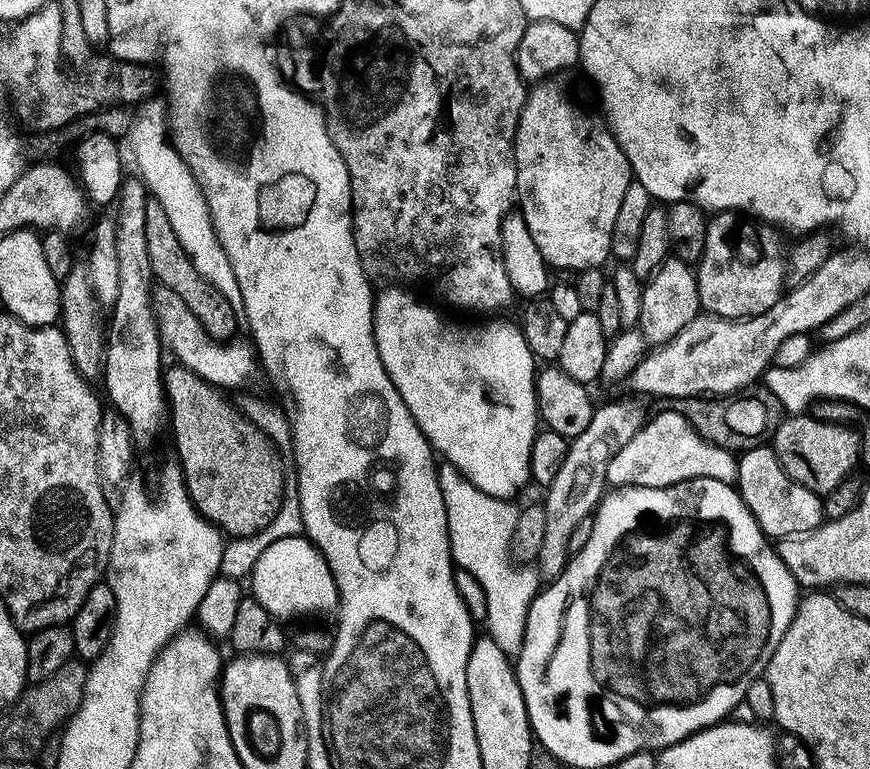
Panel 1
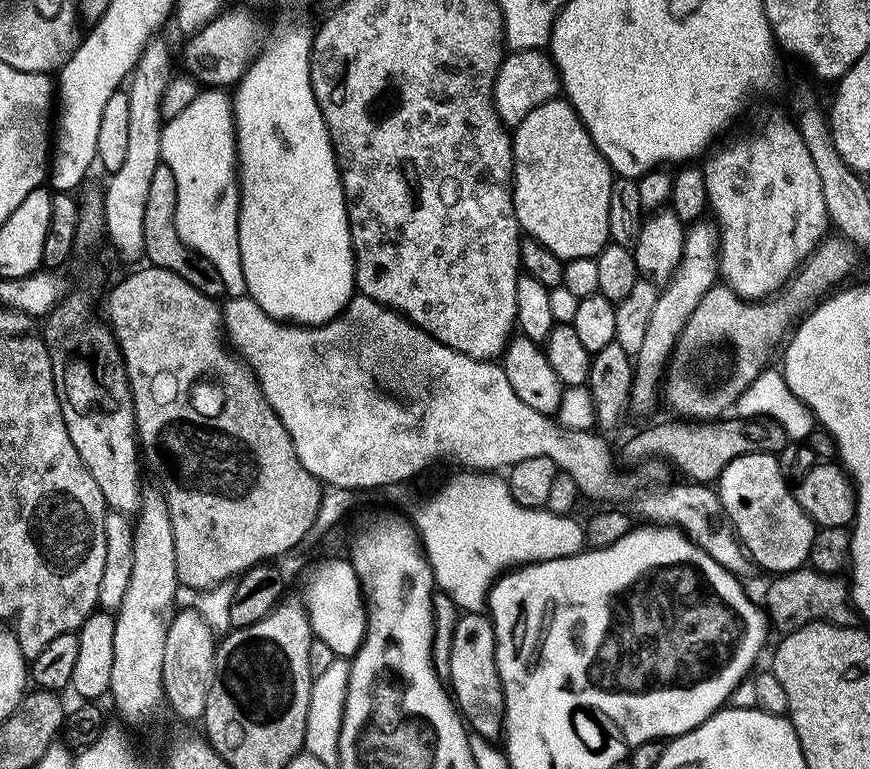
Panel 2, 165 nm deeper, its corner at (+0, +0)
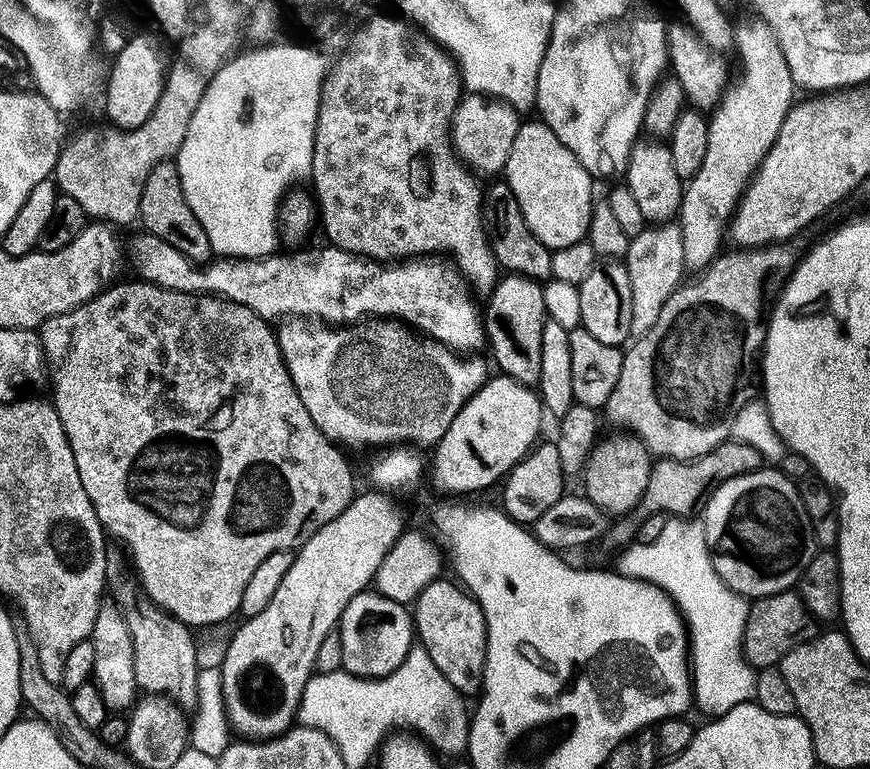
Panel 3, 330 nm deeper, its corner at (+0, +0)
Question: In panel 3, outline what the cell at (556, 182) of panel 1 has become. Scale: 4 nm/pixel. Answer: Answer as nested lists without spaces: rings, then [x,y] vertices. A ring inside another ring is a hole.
[[[543,122],[535,123],[521,123],[514,146],[510,146],[510,158],[502,176],[510,190],[514,190],[522,218],[526,218],[526,226],[530,226],[538,242],[553,250],[574,246],[574,242],[588,235],[594,203],[594,178]]]

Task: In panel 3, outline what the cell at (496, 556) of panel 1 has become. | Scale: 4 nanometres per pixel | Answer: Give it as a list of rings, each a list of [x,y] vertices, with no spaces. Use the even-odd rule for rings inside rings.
[[[668,518],[662,534],[649,545],[635,542],[627,545],[621,551],[621,556],[614,564],[615,571],[622,576],[629,576],[631,580],[644,580],[662,589],[672,599],[672,603],[680,609],[690,641],[690,675],[692,677],[692,699],[695,707],[700,707],[708,718],[725,716],[734,706],[747,704],[756,694],[756,672],[751,664],[745,660],[741,644],[744,640],[749,601],[730,590],[718,578],[712,565],[712,556],[706,546],[704,525],[696,518]]]

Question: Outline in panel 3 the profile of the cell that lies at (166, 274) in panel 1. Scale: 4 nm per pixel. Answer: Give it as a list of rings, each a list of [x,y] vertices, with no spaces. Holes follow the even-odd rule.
[[[175,163],[159,164],[154,166],[154,170],[150,170],[150,174],[146,174],[138,220],[143,231],[162,238],[162,242],[174,246],[174,250],[178,250],[178,254],[182,254],[190,262],[203,266],[213,259],[210,238],[206,238],[206,230],[202,230],[198,218],[194,218],[194,210],[190,210],[186,202],[186,194],[182,194],[182,178],[178,178]]]

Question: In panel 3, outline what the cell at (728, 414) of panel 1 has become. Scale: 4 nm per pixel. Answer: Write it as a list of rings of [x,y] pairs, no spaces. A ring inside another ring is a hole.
[[[729,438],[720,444],[710,454],[700,457],[698,460],[677,460],[675,462],[661,459],[653,463],[650,470],[650,482],[646,482],[646,490],[642,494],[640,504],[645,513],[663,512],[668,518],[688,518],[692,512],[701,507],[702,501],[724,480],[729,480],[735,476],[741,476],[747,472],[757,472],[762,467],[762,457],[757,449],[740,440]]]

